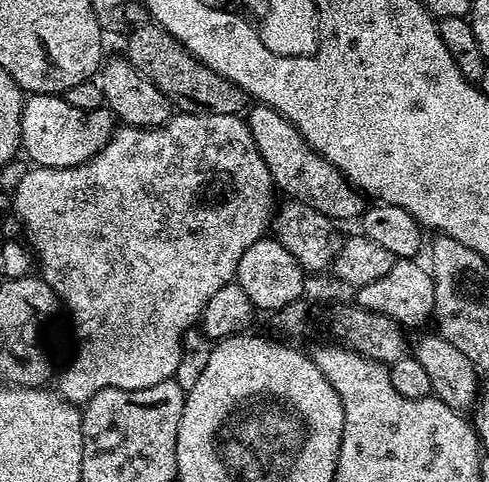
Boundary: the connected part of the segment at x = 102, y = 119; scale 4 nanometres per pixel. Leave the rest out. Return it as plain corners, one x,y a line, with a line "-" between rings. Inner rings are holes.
32,93
24,100
20,115
21,149
27,152
30,164
41,169
77,167
100,153
116,128
116,118
106,107
85,111
73,107
61,95

